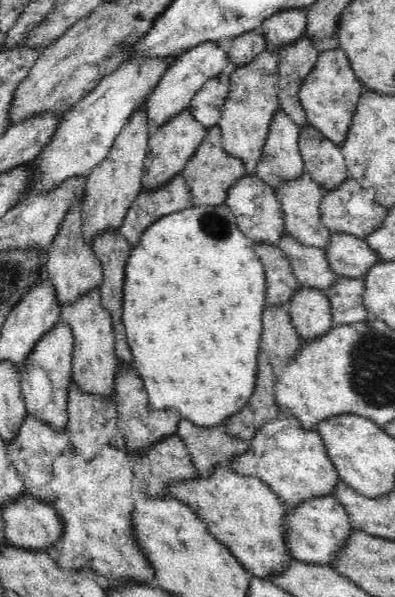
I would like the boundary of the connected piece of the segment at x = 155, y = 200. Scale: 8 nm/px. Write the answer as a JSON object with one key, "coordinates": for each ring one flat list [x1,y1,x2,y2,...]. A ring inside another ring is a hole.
{"coordinates":[[182,173,154,190,142,188,138,198,131,203,123,223,118,229,131,247,138,246,141,234,153,223,169,214,193,207,193,198]]}

